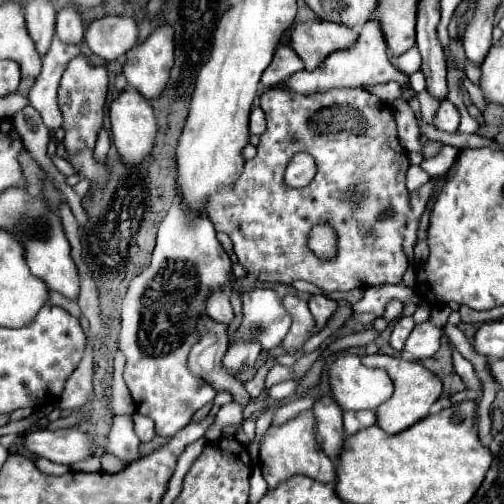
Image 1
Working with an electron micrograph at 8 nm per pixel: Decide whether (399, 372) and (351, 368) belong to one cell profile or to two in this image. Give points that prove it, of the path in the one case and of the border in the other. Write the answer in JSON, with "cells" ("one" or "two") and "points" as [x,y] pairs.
{"cells":"two","points":[[361,357],[361,362],[366,367],[385,369],[393,383],[392,396],[375,411]]}

